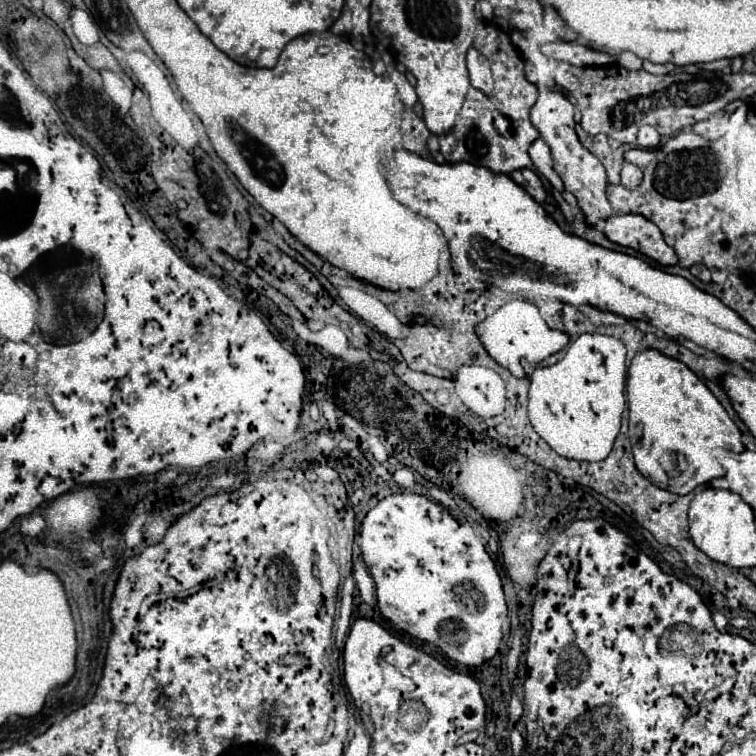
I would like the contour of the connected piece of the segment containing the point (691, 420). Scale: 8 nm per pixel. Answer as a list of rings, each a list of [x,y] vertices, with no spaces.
[[[647,349],[631,361],[629,377],[627,377],[627,401],[631,411],[631,425],[629,433],[633,443],[633,455],[637,469],[649,477],[657,487],[667,489],[677,495],[689,495],[699,485],[707,485],[713,479],[725,477],[725,469],[721,461],[713,455],[715,449],[723,451],[735,451],[743,453],[745,445],[741,439],[741,431],[735,425],[735,421],[727,415],[727,411],[721,407],[721,403],[715,399],[715,395],[703,385],[703,381],[681,361],[661,355],[659,351]]]

